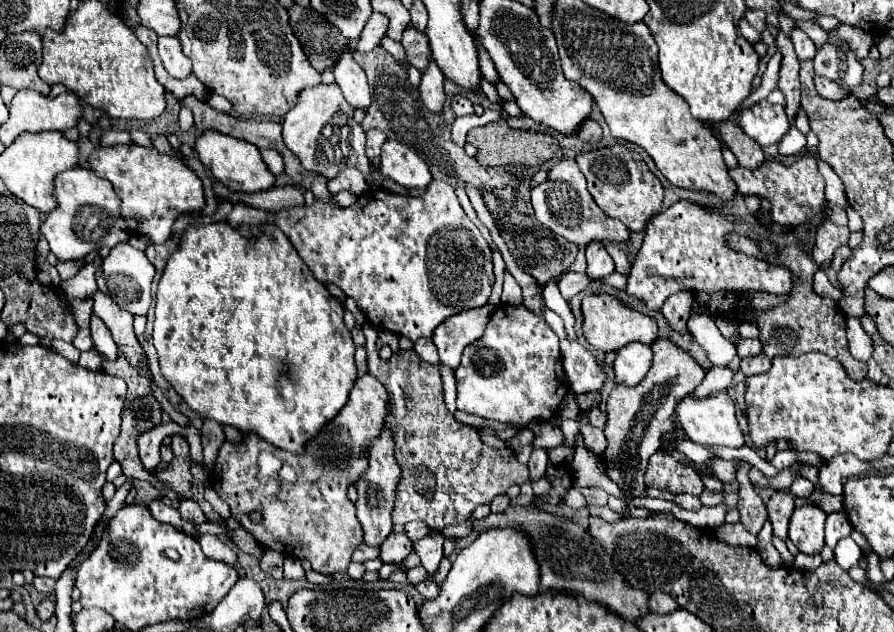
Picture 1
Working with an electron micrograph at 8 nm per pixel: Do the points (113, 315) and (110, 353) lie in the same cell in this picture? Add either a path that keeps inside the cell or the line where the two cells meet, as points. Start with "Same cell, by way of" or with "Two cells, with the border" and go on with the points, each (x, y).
Two cells, with the border (93, 314), (96, 314), (102, 321), (105, 321), (106, 327), (110, 330), (118, 347)

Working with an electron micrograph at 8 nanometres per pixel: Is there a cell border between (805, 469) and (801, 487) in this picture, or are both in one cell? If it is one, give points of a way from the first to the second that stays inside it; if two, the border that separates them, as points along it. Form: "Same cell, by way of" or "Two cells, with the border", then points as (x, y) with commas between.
Two cells, with the border (798, 475), (803, 476), (806, 479), (809, 479), (809, 481), (812, 481), (815, 484), (815, 491)

